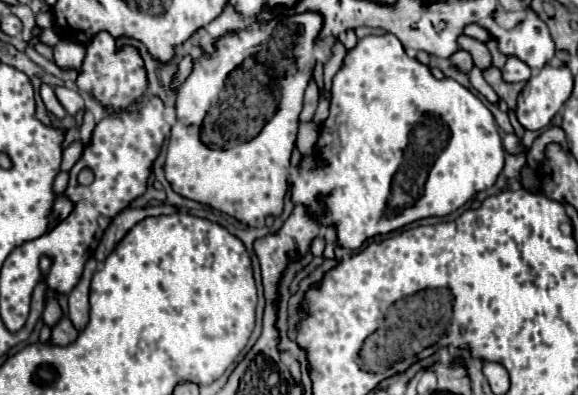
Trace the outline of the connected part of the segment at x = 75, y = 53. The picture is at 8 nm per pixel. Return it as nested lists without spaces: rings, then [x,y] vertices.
[[[62,39],[54,47],[54,61],[62,69],[80,69],[80,65],[84,61],[84,53],[86,53],[86,49],[84,49],[82,43]]]

